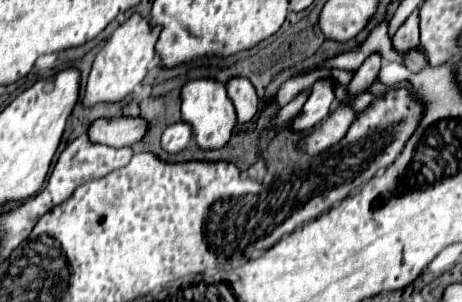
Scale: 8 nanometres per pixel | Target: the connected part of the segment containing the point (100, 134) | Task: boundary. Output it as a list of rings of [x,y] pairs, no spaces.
[[[113,118],[113,120],[97,120],[89,128],[91,142],[123,148],[133,146],[135,142],[143,140],[147,134],[149,124],[143,118]]]

